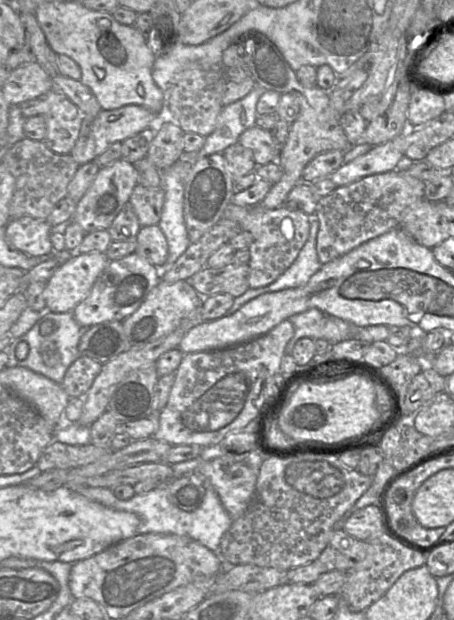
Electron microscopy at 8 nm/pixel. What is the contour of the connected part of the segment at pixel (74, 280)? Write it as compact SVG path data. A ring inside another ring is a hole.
M75 253L55 272L44 291L47 310L71 312L90 294L109 263L106 253Z

